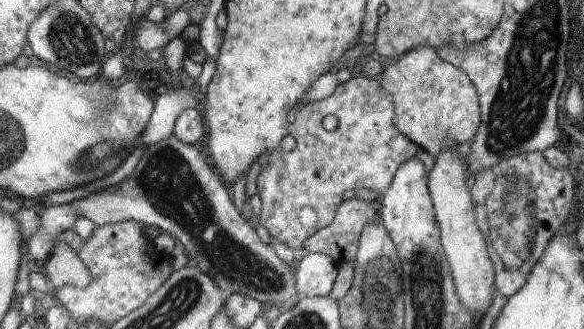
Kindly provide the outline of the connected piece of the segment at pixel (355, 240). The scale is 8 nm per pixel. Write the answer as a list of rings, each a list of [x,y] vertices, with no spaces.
[[[357,198],[343,201],[337,209],[333,223],[328,227],[318,230],[313,236],[303,242],[303,253],[318,252],[330,256],[337,265],[345,264],[356,258],[360,236],[368,222],[381,222],[378,203],[370,203]]]

